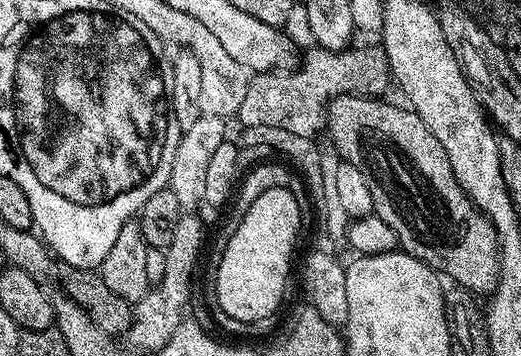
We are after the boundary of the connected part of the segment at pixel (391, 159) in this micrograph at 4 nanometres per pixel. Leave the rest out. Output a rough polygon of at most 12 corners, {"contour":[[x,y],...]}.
{"contour":[[340,95],[325,132],[399,246],[494,292],[496,231],[413,109]]}

